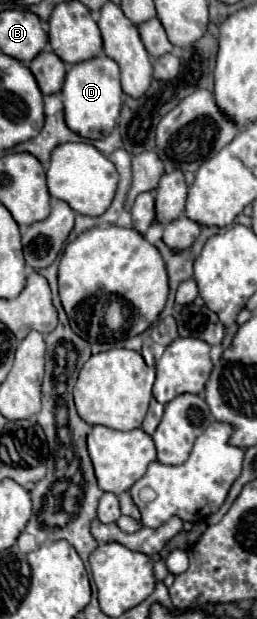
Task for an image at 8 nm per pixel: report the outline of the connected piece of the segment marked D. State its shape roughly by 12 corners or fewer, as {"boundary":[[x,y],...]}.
{"boundary":[[100,54],[64,78],[66,124],[108,136],[122,106],[118,64]]}

